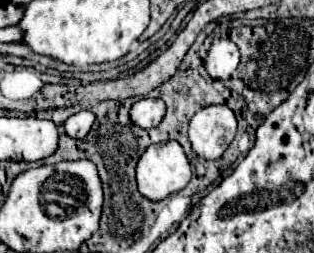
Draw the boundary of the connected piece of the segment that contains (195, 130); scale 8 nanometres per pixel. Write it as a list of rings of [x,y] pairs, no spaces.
[[[209,105],[193,115],[189,141],[201,159],[219,159],[231,145],[237,131],[237,117],[227,105]]]

